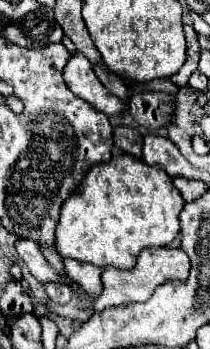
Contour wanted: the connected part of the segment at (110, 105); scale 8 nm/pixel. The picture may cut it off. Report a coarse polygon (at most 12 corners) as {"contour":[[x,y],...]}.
{"contour":[[80,52],[68,60],[64,80],[78,98],[120,116],[126,104],[104,88]]}

